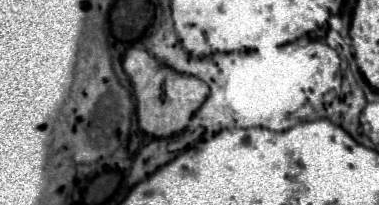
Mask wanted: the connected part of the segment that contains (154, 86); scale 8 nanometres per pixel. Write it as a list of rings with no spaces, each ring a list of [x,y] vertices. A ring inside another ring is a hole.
[[[130,48],[122,60],[124,72],[130,76],[138,100],[138,124],[154,138],[168,138],[186,128],[190,116],[202,106],[210,88],[196,76],[176,72],[174,68],[158,62],[144,48]]]

